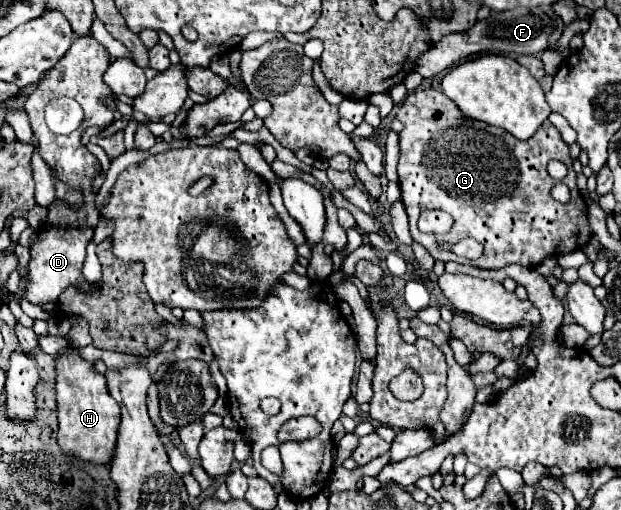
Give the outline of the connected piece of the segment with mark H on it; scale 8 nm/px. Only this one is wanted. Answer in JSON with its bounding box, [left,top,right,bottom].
[57,348,119,464]

